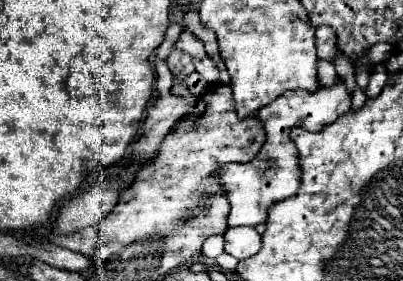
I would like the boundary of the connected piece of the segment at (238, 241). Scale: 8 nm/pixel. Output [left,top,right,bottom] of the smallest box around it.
[224,227,262,261]

